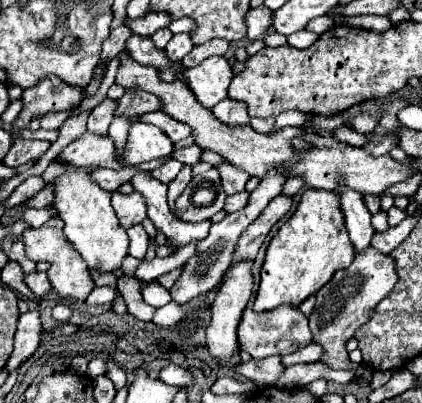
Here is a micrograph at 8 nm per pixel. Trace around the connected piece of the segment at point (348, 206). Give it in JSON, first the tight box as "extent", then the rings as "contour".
{"extent":[337,188,375,252],"contour":[[[337,188],[337,192],[341,194],[341,210],[345,214],[349,238],[355,244],[355,250],[361,252],[371,244],[371,238],[375,234],[375,230],[371,228],[371,212],[367,210],[359,192],[349,188]]]}

